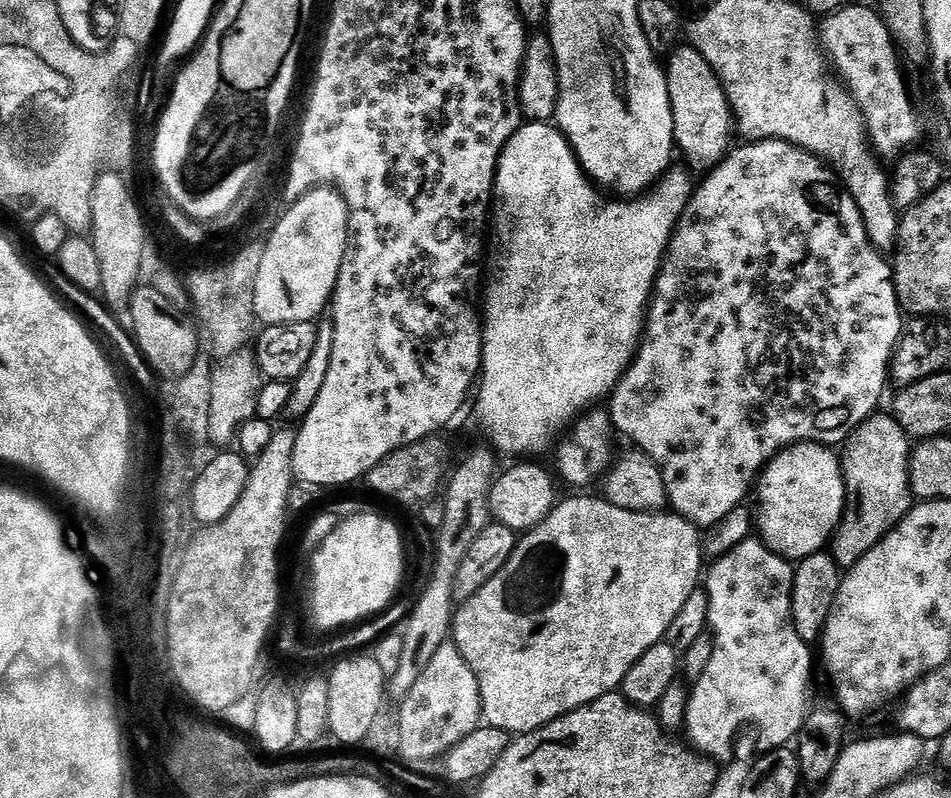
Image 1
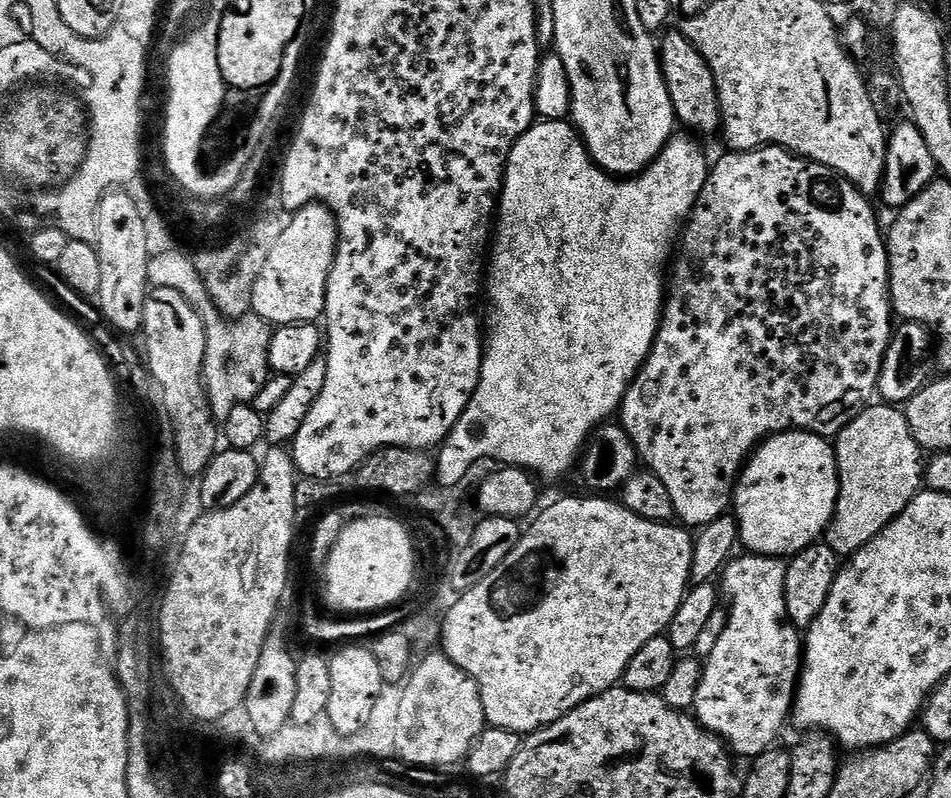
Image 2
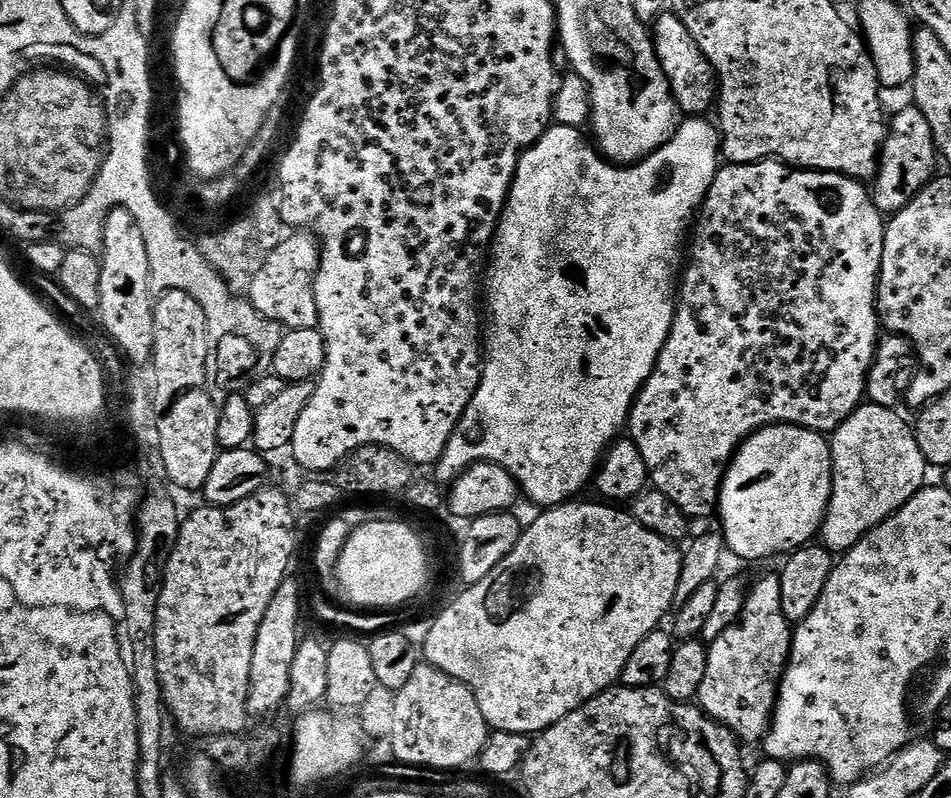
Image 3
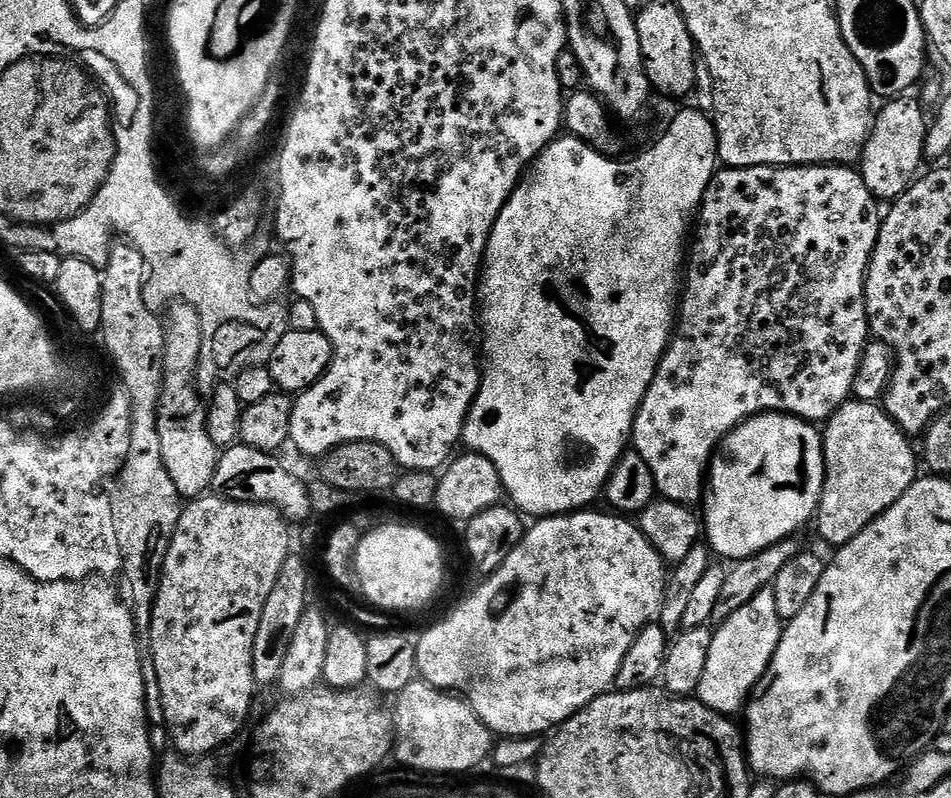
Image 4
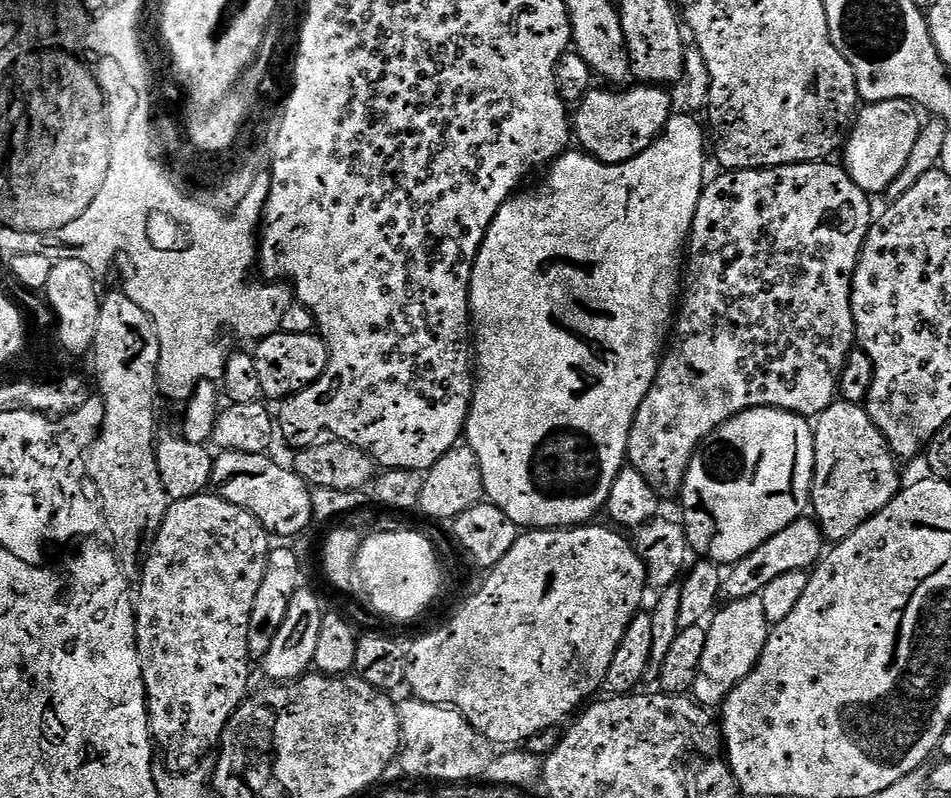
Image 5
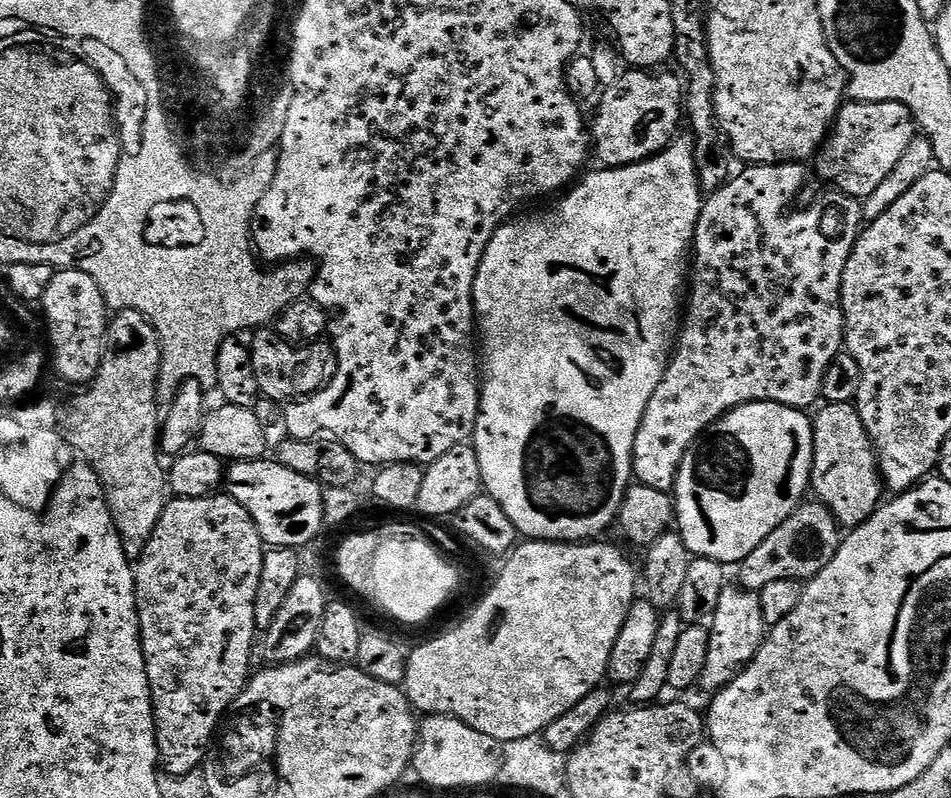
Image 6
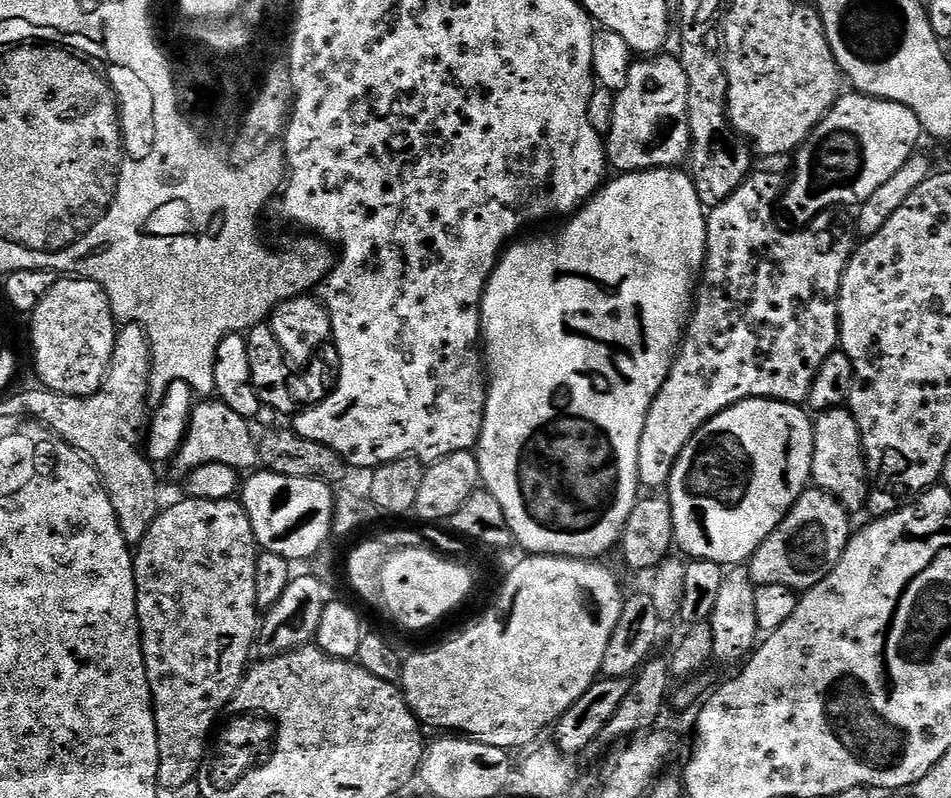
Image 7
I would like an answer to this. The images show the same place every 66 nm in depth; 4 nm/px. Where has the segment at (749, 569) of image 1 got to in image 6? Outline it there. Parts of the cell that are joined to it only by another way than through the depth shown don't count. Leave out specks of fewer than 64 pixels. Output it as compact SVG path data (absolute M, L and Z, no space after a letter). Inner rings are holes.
M725 586L722 598L718 598L718 606L710 617L709 649L698 681L699 687L704 687L708 694L725 688L756 657L764 645L765 635L766 625L759 595L739 586Z

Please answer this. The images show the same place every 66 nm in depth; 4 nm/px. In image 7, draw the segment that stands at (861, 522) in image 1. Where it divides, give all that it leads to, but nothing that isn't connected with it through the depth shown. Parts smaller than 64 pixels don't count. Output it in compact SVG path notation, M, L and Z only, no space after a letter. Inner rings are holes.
M847 407L831 408L819 413L812 425L814 454L812 455L811 483L828 492L849 513L856 514L868 503L868 468L864 464L864 447L860 441L858 422L854 422Z

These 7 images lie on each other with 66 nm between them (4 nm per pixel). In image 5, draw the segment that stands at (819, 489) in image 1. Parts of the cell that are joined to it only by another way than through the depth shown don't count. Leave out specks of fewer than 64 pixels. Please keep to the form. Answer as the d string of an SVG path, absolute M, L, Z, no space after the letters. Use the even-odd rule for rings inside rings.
M751 408L730 418L700 445L692 456L682 489L682 523L697 557L715 560L721 566L736 564L809 511L814 478L812 429L813 425L805 417L794 412Z

